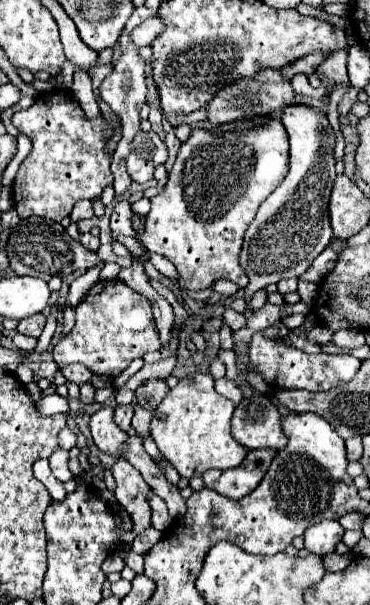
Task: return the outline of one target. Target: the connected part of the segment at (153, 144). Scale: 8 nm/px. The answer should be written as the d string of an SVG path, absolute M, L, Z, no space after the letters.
M139 132L137 138L131 142L131 154L127 158L129 176L135 182L149 182L157 166L165 164L167 160L167 146L163 140L151 132Z

